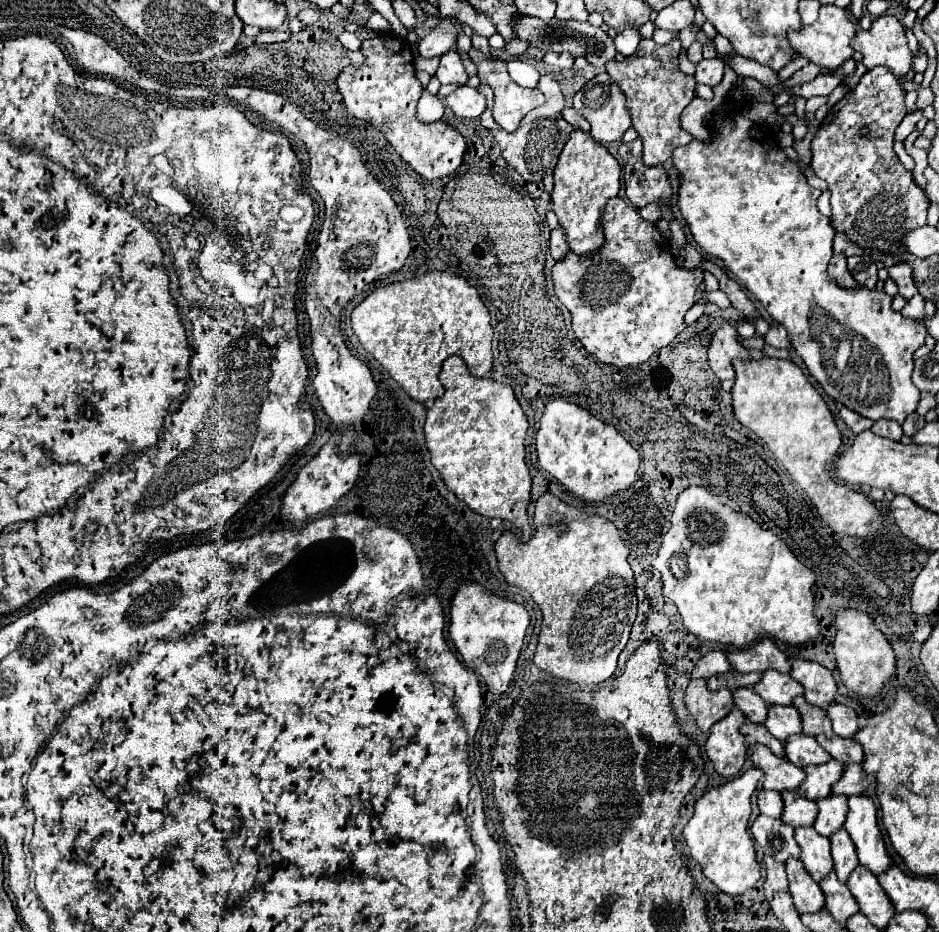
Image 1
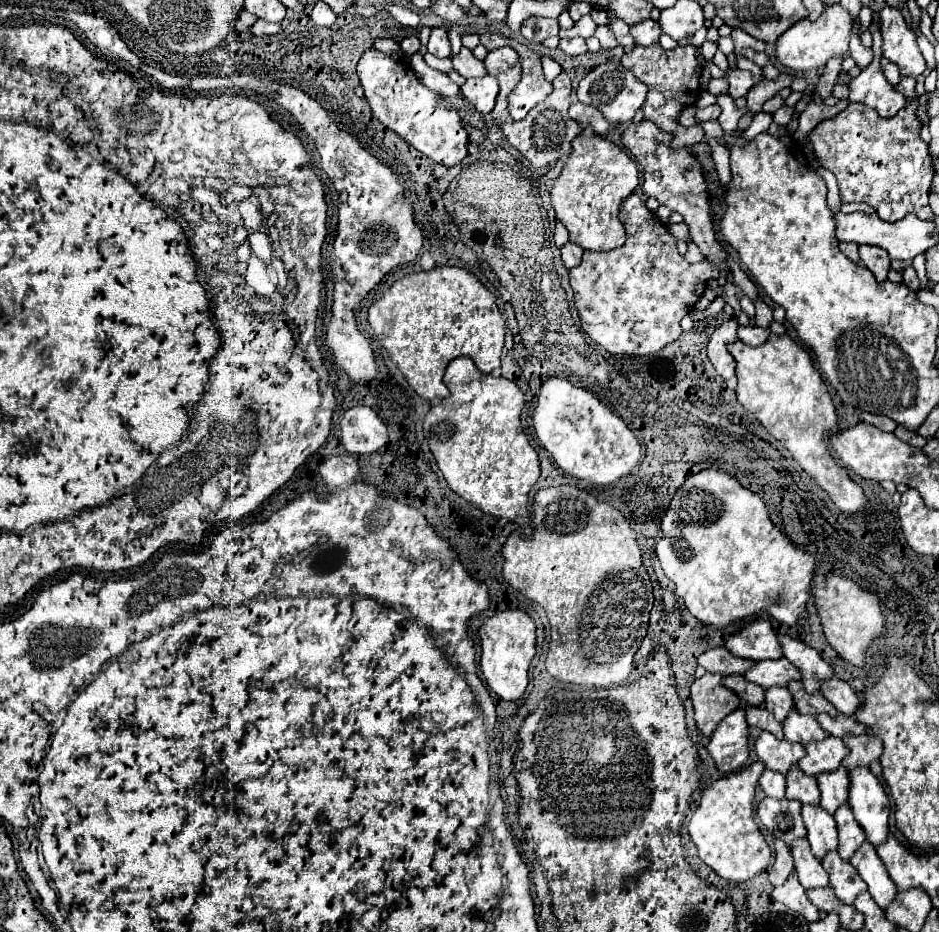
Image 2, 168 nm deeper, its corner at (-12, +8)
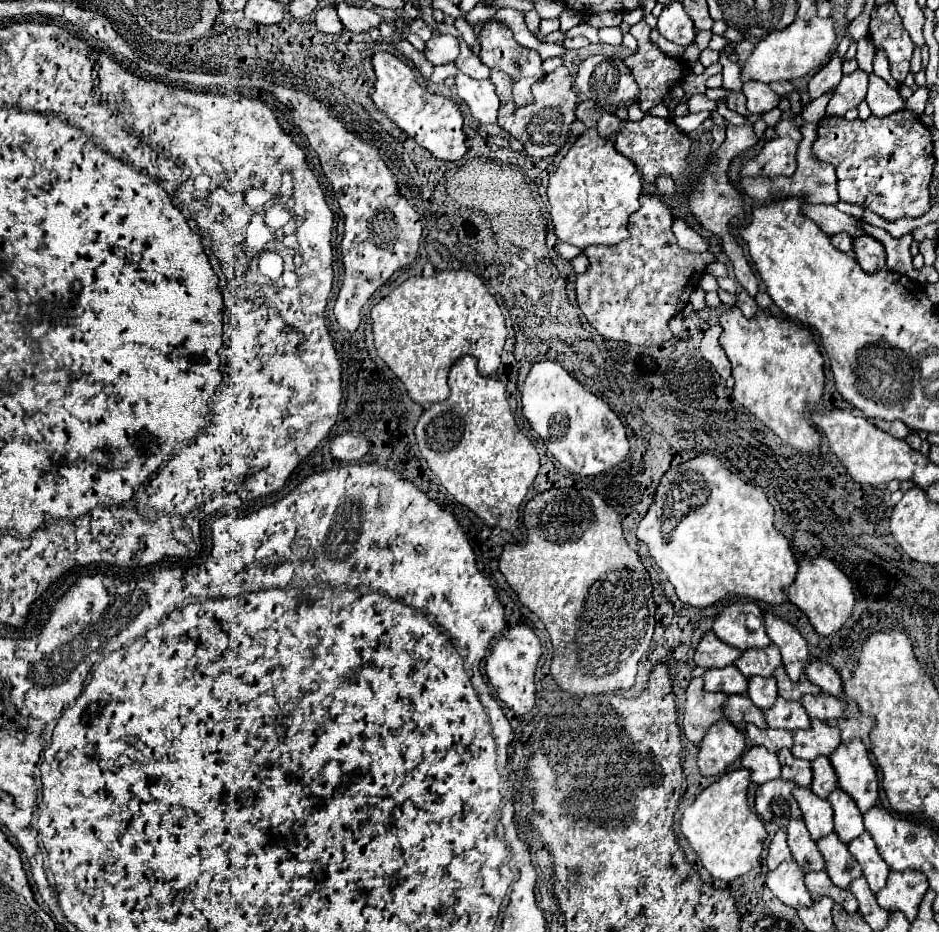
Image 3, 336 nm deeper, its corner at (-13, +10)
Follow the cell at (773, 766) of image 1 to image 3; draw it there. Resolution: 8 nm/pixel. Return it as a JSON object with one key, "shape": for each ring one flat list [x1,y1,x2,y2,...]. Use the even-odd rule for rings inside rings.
{"shape":[[746,725,746,735,752,739,754,745,762,745,770,753,778,753,778,749,782,747,792,747,792,733,786,729,760,729,756,725]]}

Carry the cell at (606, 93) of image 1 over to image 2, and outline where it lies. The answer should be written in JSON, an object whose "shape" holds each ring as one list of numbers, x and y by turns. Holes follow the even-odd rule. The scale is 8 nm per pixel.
{"shape":[[603,63,595,67,589,75,581,79,577,89,577,99,601,111,605,119,613,125,629,123,633,115,641,109,641,105,645,103,645,95,647,95,647,87,629,69,621,67,621,63]]}

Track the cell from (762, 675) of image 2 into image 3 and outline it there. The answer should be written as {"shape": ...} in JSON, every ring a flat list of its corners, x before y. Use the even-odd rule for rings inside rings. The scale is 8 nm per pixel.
{"shape":[[768,645,764,649,746,649,742,651,742,655,734,661,734,665,742,671,744,677,754,677,754,675,760,675,760,677,770,677,772,671,782,665,780,663,782,657,778,653,778,647,776,645]]}

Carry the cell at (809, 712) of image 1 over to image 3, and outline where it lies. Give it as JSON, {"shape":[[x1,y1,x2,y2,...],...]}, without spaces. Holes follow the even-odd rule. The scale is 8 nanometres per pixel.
{"shape":[[782,667,774,669,774,677,776,677,776,685,778,685,778,695,790,701,800,701,802,695,810,693,810,695,820,695,820,687,810,683,810,681,790,681,790,677,786,677,786,671]]}

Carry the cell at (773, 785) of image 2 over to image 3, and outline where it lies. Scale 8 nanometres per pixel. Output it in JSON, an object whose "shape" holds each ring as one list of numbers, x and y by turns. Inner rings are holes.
{"shape":[[750,747,742,759,740,759,742,767,746,767,748,771,752,771,752,783,762,785,770,779,778,779,780,777,780,765,778,765,778,757,774,753,770,753,768,749,762,747]]}

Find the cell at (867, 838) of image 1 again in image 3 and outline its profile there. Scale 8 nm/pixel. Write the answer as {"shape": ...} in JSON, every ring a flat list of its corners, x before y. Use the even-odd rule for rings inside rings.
{"shape":[[854,737,848,743,842,741,828,759,834,765,838,787,854,797,862,813,878,803,876,769,868,759,868,751,862,739]]}

